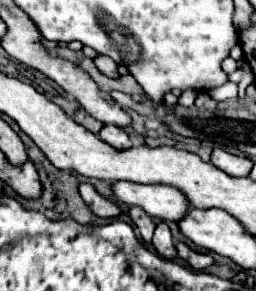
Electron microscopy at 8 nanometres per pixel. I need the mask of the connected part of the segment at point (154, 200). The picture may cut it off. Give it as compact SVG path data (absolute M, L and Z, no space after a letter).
M113 182L113 198L125 206L141 206L149 216L177 222L189 208L187 198L173 186Z

